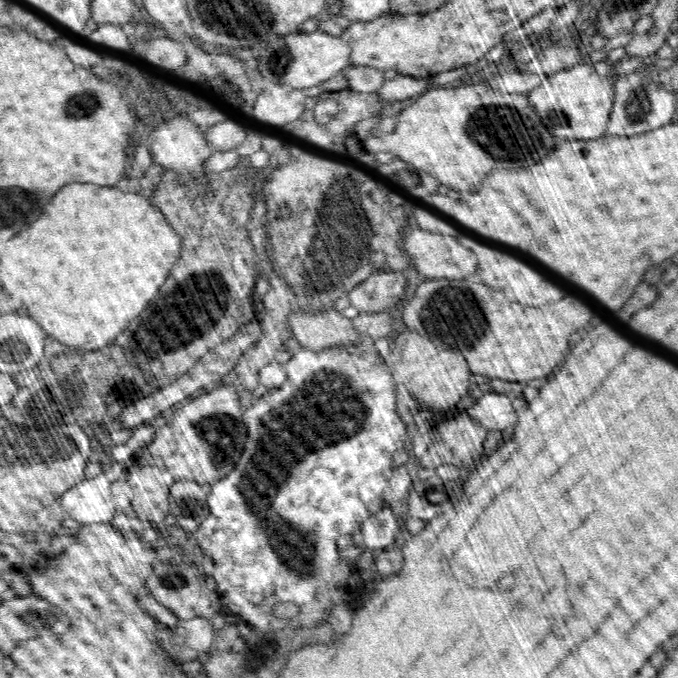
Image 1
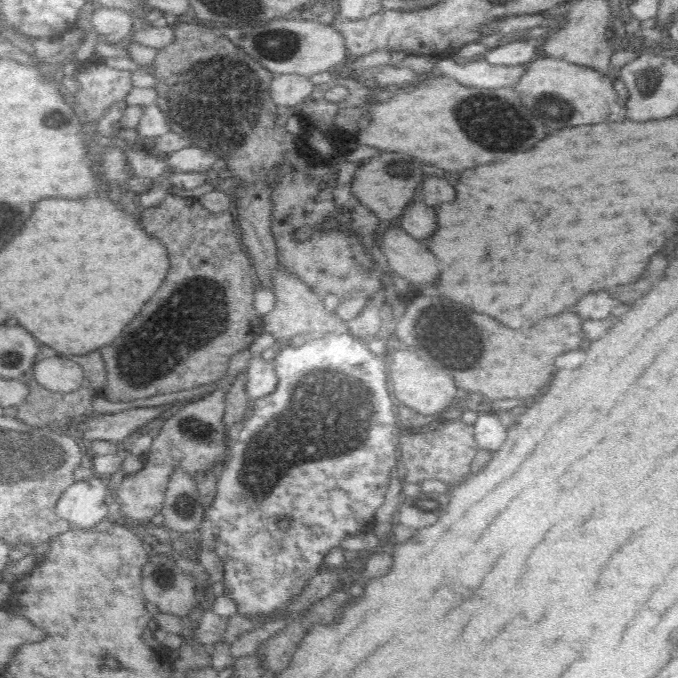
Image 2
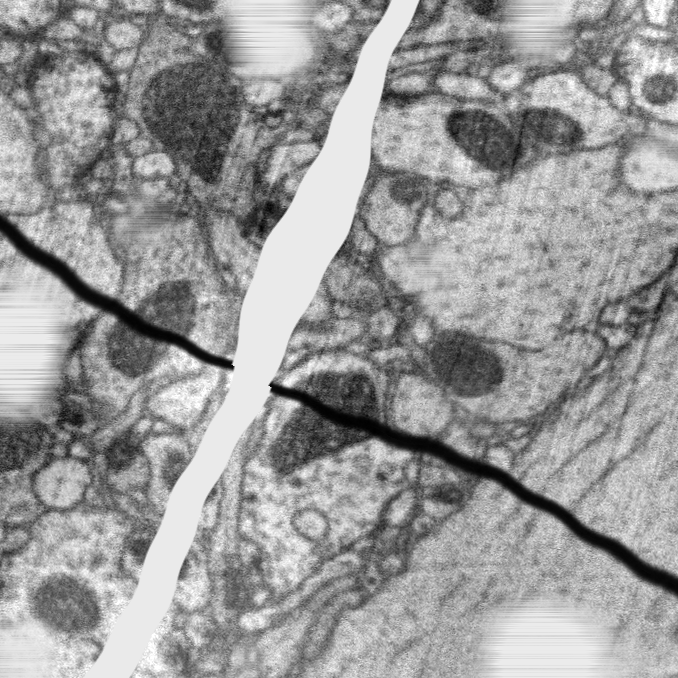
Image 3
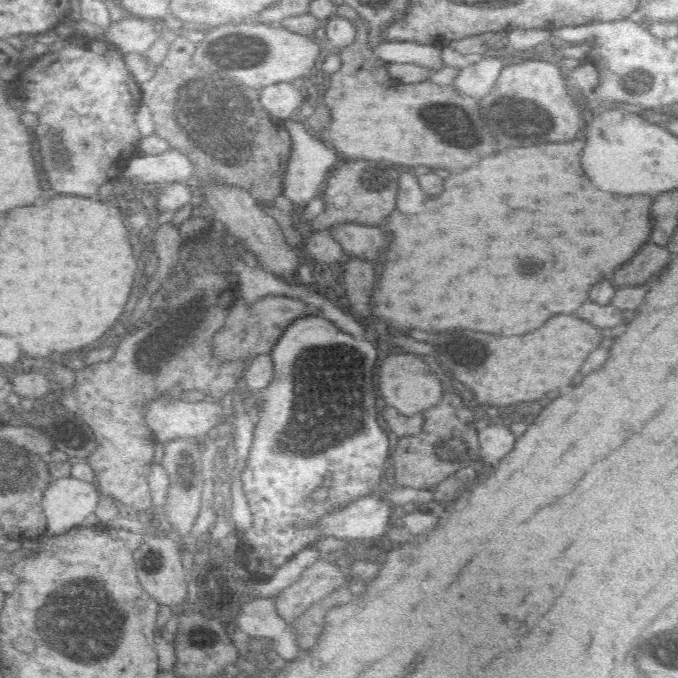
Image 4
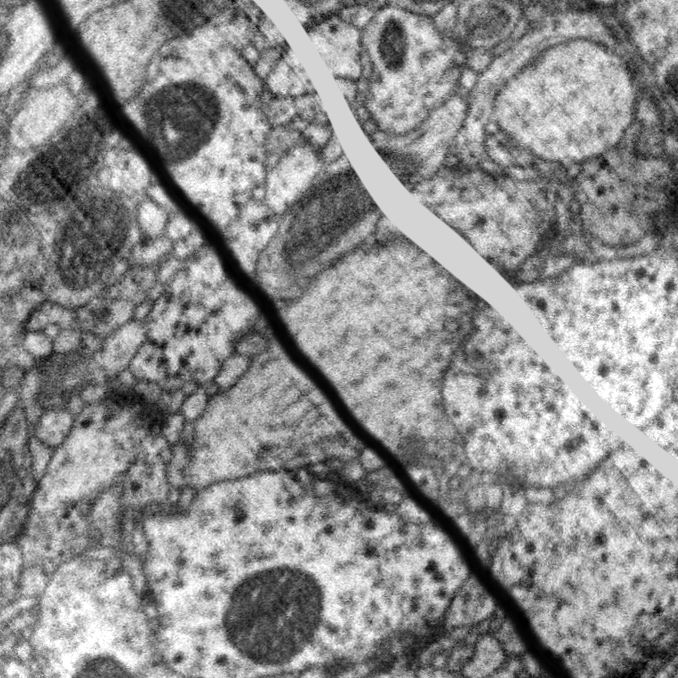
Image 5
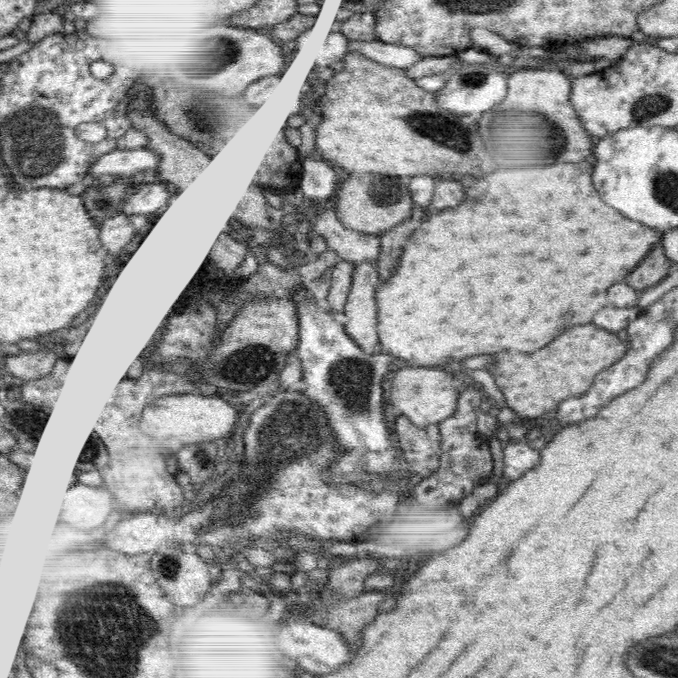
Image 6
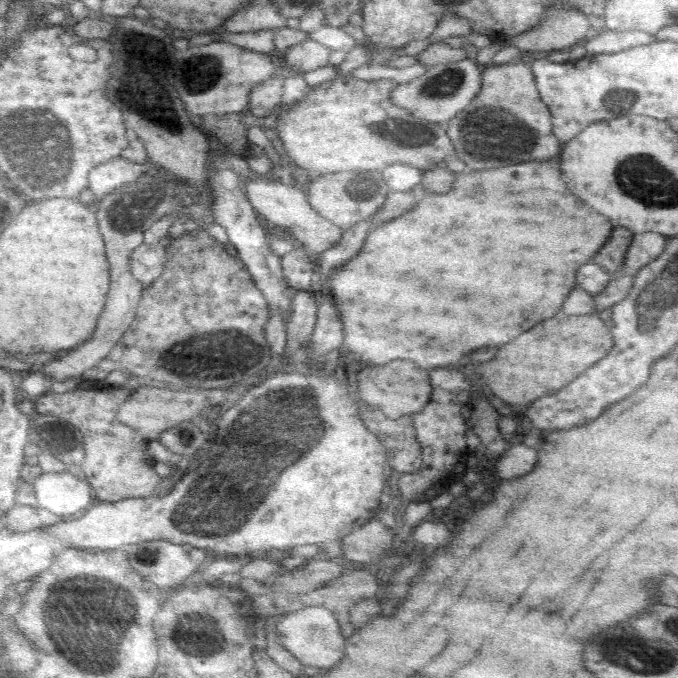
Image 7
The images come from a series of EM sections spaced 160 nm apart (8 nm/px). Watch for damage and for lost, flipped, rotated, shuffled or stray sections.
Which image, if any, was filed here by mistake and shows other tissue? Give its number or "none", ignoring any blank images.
5

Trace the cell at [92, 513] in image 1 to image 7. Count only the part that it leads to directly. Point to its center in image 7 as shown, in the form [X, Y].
[60, 493]

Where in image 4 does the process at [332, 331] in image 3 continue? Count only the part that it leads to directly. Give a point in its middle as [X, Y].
[252, 330]

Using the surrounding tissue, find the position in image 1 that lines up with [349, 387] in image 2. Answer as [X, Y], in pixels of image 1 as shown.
[356, 375]

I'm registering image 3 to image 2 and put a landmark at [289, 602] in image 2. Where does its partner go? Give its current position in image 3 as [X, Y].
[310, 599]

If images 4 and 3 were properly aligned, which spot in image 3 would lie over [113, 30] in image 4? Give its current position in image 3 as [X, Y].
[95, 30]

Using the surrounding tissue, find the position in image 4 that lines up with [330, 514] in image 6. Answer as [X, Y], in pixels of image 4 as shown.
[309, 503]

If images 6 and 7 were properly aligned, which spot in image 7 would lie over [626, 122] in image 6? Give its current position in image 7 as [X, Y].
[601, 109]

